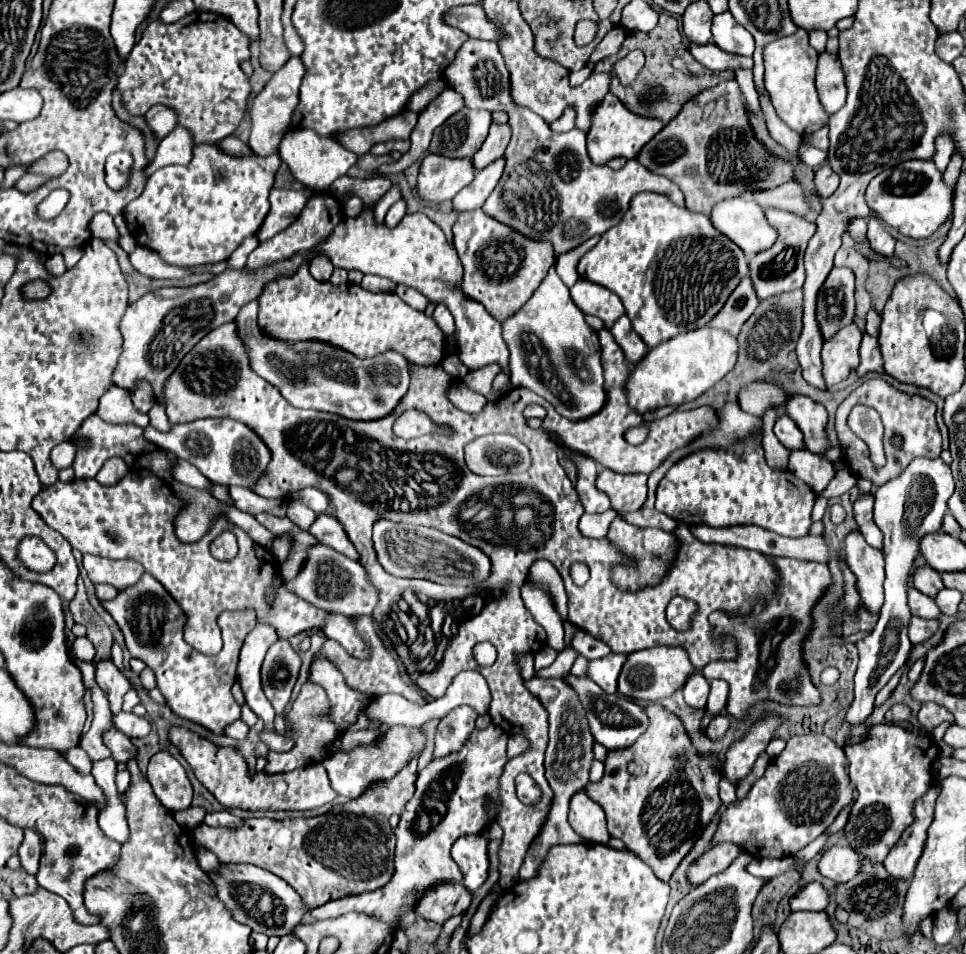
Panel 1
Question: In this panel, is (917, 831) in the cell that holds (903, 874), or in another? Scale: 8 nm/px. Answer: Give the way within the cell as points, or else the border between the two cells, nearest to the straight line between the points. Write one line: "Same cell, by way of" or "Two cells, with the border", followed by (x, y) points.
Same cell, by way of (910, 859)

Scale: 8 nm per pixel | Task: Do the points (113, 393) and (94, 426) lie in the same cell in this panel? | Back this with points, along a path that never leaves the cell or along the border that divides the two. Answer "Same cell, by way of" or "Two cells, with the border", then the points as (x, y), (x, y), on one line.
Two cells, with the border (96, 413), (108, 424), (135, 424), (143, 429)

